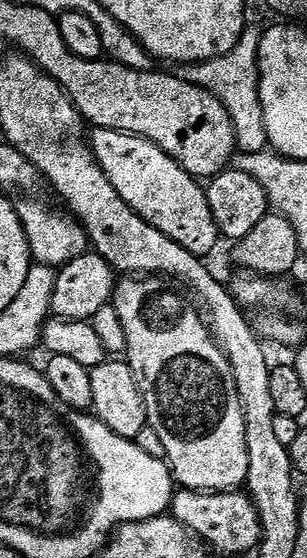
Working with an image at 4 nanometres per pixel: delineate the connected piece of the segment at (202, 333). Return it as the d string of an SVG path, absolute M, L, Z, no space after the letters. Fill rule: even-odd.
M124 276L116 283L114 305L118 312L118 320L122 320L122 328L126 328L126 361L128 367L134 372L134 380L138 380L138 388L144 397L146 412L148 413L148 425L152 426L166 447L166 461L171 469L172 477L183 489L206 490L219 492L222 490L240 490L248 480L248 457L246 456L246 424L242 404L238 396L238 388L234 380L234 372L230 368L230 360L222 352L222 348L212 337L211 329L205 315L191 301L187 302L176 290L167 286L169 283L160 276Z

